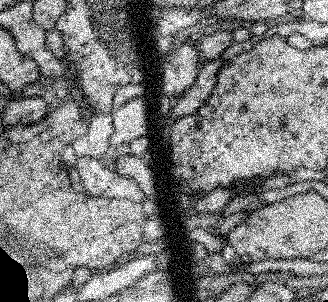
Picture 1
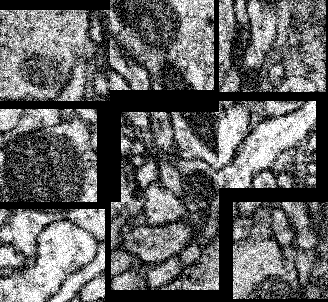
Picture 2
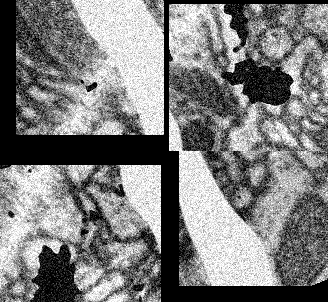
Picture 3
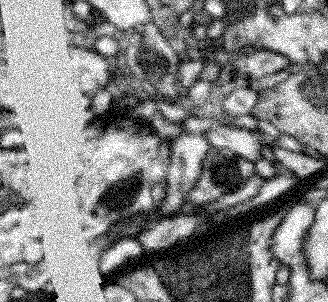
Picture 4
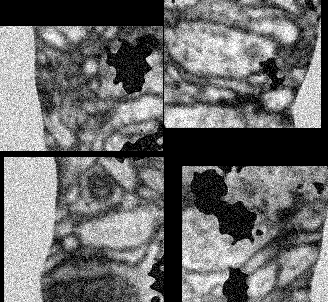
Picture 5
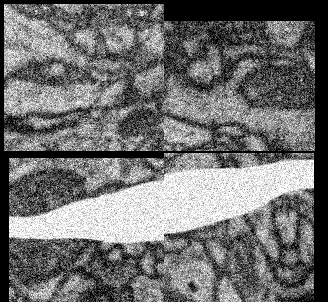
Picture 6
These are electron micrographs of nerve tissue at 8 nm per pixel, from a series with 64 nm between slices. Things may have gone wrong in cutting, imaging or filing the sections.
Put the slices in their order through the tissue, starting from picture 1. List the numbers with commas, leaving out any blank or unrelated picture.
1, 5, 4, 2, 3, 6

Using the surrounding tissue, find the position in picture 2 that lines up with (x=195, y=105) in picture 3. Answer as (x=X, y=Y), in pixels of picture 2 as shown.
(x=204, y=152)

